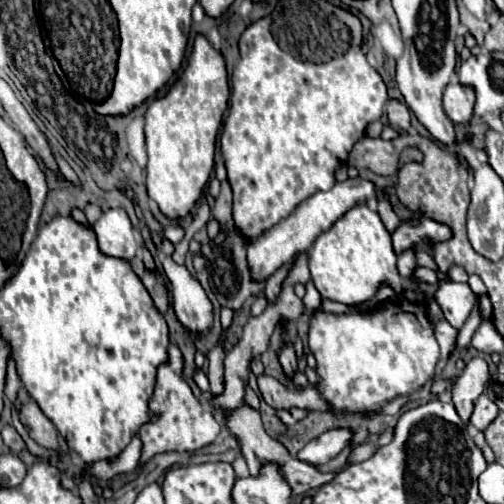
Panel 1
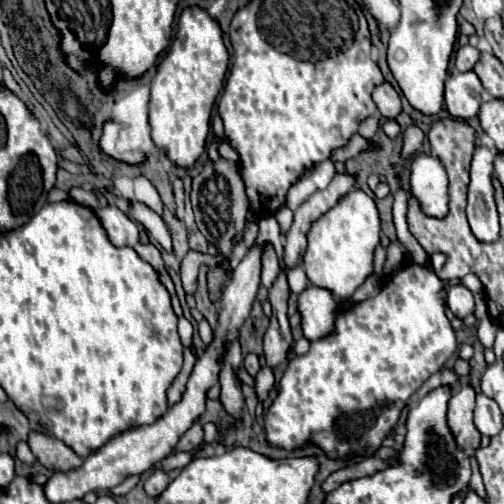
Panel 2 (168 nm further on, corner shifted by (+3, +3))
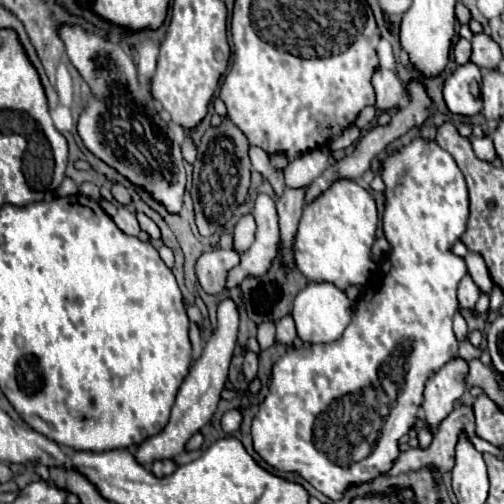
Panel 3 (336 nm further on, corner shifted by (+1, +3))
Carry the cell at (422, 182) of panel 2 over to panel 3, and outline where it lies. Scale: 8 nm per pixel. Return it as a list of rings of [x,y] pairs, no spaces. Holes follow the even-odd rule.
[[[414,138],[410,144],[398,148],[396,152],[388,154],[382,162],[382,180],[386,184],[384,190],[384,216],[382,216],[382,228],[384,228],[384,236],[390,242],[390,254],[386,264],[380,264],[378,272],[374,274],[374,282],[370,286],[364,286],[364,292],[360,296],[360,300],[354,306],[354,314],[352,314],[352,322],[348,324],[346,332],[342,334],[342,338],[338,338],[334,344],[312,344],[310,348],[290,348],[272,368],[272,382],[268,386],[268,394],[264,398],[264,402],[260,404],[258,414],[252,418],[252,444],[254,450],[258,452],[258,456],[272,468],[280,470],[280,472],[296,472],[300,474],[308,484],[312,484],[318,492],[322,492],[324,496],[328,496],[330,500],[340,500],[346,492],[346,488],[350,486],[362,486],[364,482],[372,482],[374,478],[378,478],[380,474],[388,472],[394,464],[394,460],[398,460],[400,450],[398,450],[398,438],[402,438],[404,434],[410,432],[410,428],[416,424],[418,420],[418,408],[422,404],[422,394],[424,394],[424,384],[426,380],[438,370],[442,368],[442,364],[446,364],[450,358],[454,358],[458,354],[458,342],[454,338],[452,332],[452,318],[458,310],[458,298],[456,298],[456,288],[458,282],[462,280],[462,276],[466,274],[466,262],[460,256],[452,254],[452,246],[460,240],[460,236],[466,232],[466,220],[468,220],[468,188],[466,188],[466,180],[460,172],[460,168],[456,166],[454,158],[442,150],[434,140],[424,140],[424,138]],[[398,350],[404,352],[406,360],[404,362],[392,362],[392,354],[398,354]]]

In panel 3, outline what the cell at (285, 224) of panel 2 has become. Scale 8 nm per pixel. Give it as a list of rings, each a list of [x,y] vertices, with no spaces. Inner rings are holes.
[[[286,186],[278,204],[276,204],[278,218],[280,218],[280,236],[284,240],[284,264],[292,264],[290,244],[294,242],[298,220],[302,216],[304,196],[306,196],[306,186],[302,186],[302,188]]]

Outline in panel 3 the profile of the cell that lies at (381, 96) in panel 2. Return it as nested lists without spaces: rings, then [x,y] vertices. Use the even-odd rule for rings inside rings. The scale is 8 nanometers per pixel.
[[[378,68],[372,76],[372,86],[376,90],[376,108],[392,110],[400,104],[404,86],[402,86],[396,72],[386,70],[386,68]]]

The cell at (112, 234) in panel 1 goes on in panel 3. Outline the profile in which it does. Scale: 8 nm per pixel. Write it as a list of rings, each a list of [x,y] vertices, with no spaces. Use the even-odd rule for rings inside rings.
[[[120,206],[118,212],[116,212],[116,216],[114,216],[112,220],[114,220],[114,224],[116,224],[122,232],[126,232],[126,234],[130,234],[130,236],[138,236],[138,232],[140,232],[138,220],[136,220],[134,212],[130,212],[126,206]]]

